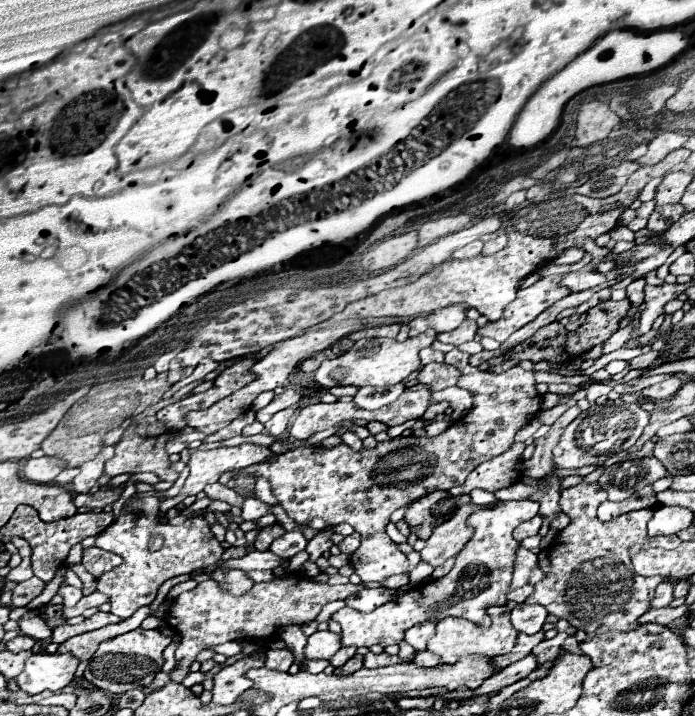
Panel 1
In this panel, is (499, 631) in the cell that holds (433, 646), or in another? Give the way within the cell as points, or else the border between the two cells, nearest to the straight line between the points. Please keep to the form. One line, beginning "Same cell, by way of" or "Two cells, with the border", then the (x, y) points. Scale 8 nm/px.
Same cell, by way of (466, 638)

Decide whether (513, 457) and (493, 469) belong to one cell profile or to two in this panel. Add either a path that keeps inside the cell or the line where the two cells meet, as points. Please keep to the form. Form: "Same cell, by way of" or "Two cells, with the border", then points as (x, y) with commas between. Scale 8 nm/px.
Same cell, by way of (496, 464)

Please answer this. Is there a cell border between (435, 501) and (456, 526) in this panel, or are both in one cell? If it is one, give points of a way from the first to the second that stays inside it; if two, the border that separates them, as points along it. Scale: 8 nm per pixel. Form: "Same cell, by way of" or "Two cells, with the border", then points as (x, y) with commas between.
Two cells, with the border (426, 541), (430, 538), (436, 526), (452, 518), (460, 506), (471, 502)

